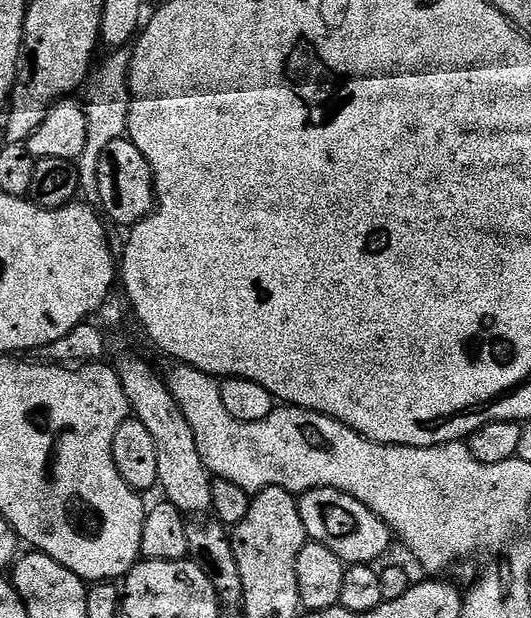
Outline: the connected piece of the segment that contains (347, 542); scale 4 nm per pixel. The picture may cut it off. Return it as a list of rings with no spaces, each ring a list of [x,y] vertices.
[[[332,487],[302,492],[299,512],[308,540],[325,545],[325,549],[337,553],[344,565],[375,565],[393,544],[393,532],[387,524],[381,522],[361,501]]]

